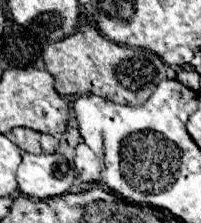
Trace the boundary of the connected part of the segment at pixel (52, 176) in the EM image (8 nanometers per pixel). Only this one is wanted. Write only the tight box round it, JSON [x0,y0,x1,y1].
[16,153,74,199]

